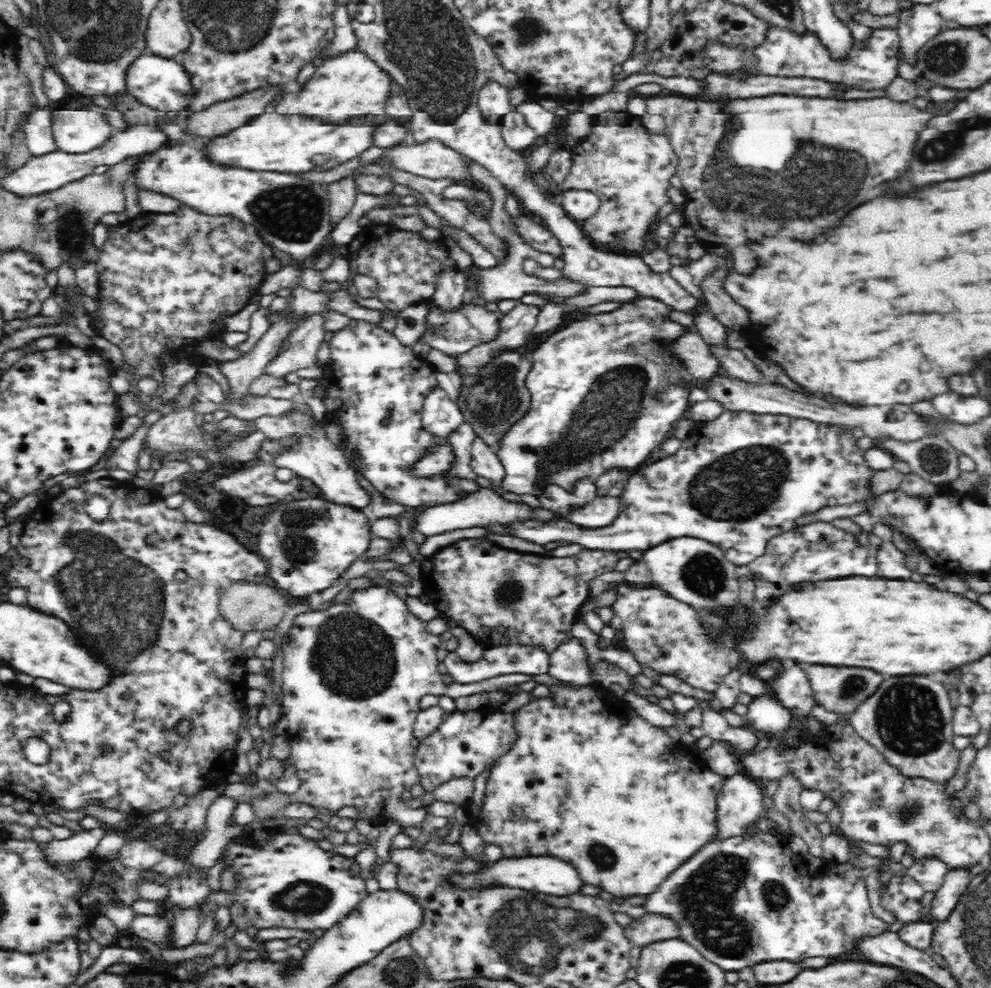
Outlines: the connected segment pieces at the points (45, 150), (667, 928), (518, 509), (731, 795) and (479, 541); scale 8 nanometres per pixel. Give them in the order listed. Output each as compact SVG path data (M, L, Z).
M52 107L39 108L30 114L22 132L32 155L42 156L56 150L56 139L52 135Z
M646 911L645 914L626 927L626 938L632 946L643 947L651 942L678 937L678 923L668 915Z
M483 487L480 488L480 493L474 494L466 500L425 509L416 520L416 530L425 537L429 537L442 535L457 529L486 527L494 523L502 525L504 523L516 522L516 520L538 520L538 518L540 520L554 520L554 518L558 517L554 517L550 511L546 511L544 508L533 510L530 506L526 506L526 504L509 502L498 496L492 489Z
M741 771L726 778L716 797L714 840L726 840L746 833L763 810L765 791Z
M462 538L444 546L421 563L423 592L444 617L459 622L459 626L478 638L488 648L504 644L536 644L552 654L564 640L572 638L570 626L579 616L577 608L588 594L587 582L598 574L614 571L620 560L612 551L582 549L568 558L556 558L504 549L484 538Z

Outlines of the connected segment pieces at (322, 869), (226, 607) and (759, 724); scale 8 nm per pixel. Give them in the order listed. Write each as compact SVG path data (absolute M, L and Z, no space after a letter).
M295 827L284 834L272 836L268 842L262 844L252 844L252 841L241 834L227 844L221 859L226 866L232 866L234 874L238 876L238 888L234 892L222 889L211 891L204 912L208 914L216 911L218 906L229 907L238 903L244 908L249 924L258 929L285 927L309 932L317 928L327 929L348 916L367 894L364 879L350 873L349 868L354 859L323 850L316 840L300 836Z
M238 581L223 590L217 605L219 616L230 624L232 630L238 630L242 633L250 632L250 630L274 629L289 607L281 591L276 592L270 586L246 581Z
M774 692L755 696L743 717L749 726L762 733L786 732L792 720L790 709L776 698Z

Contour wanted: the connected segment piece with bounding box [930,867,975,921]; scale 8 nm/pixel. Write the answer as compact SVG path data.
M971 867L949 869L944 884L935 892L932 898L931 916L934 920L945 919L954 905L958 902L962 893L966 892L967 886L975 881L972 878Z

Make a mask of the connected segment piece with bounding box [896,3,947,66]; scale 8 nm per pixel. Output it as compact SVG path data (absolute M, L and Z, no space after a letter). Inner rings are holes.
M912 3L908 10L898 11L898 28L900 52L904 60L913 66L916 52L939 34L947 26L933 3Z

